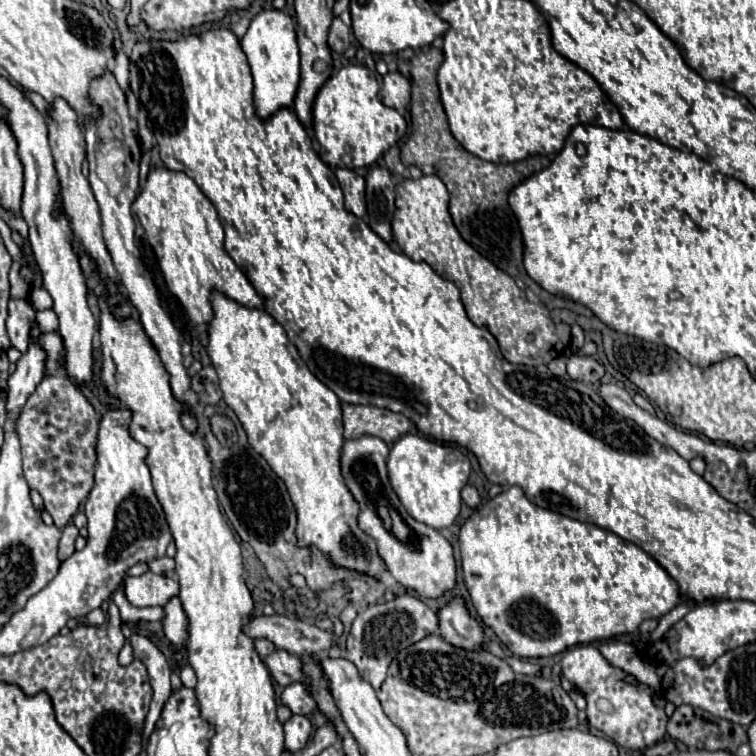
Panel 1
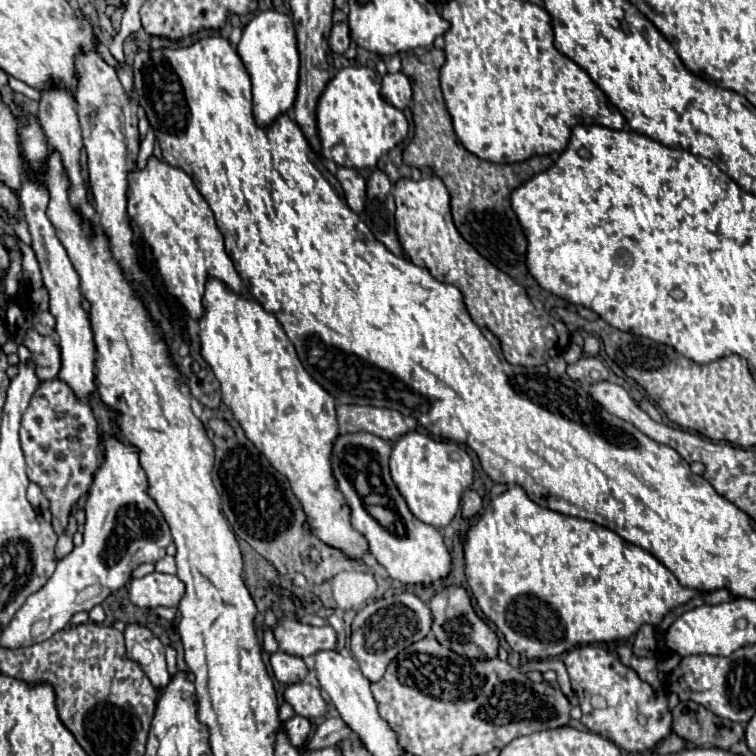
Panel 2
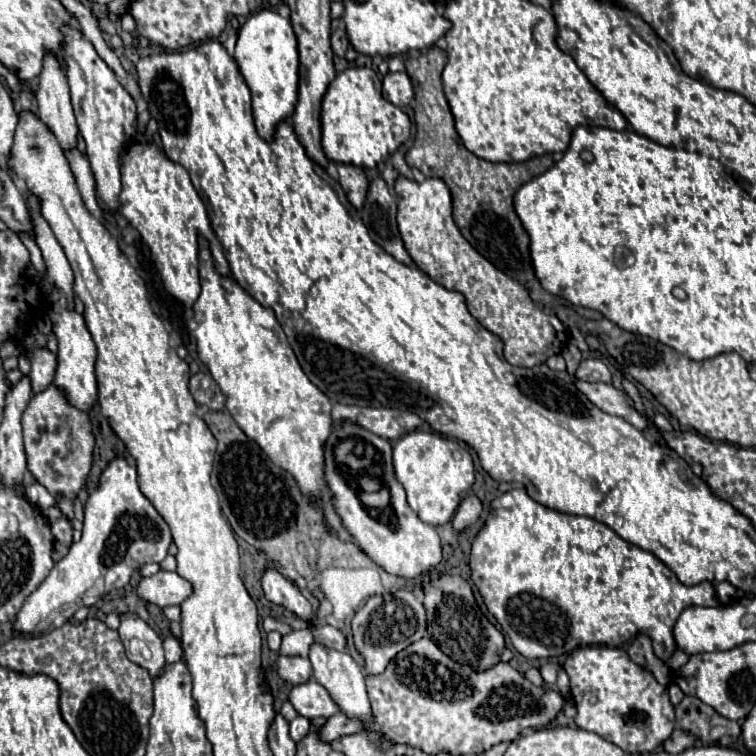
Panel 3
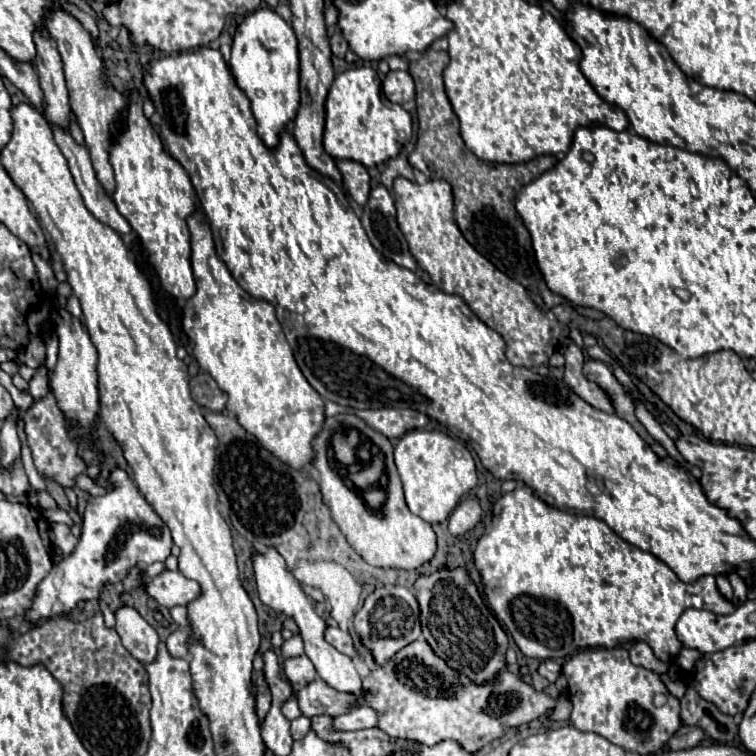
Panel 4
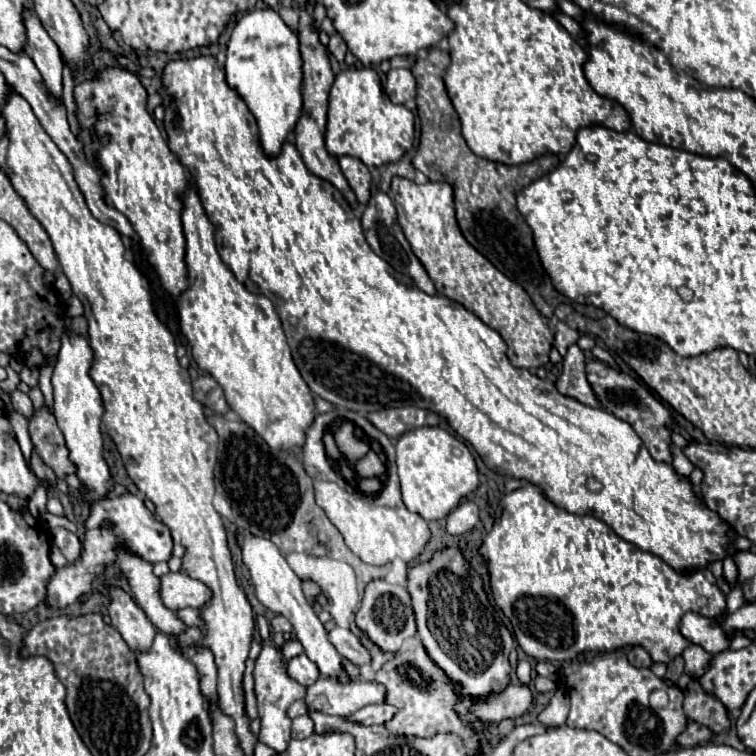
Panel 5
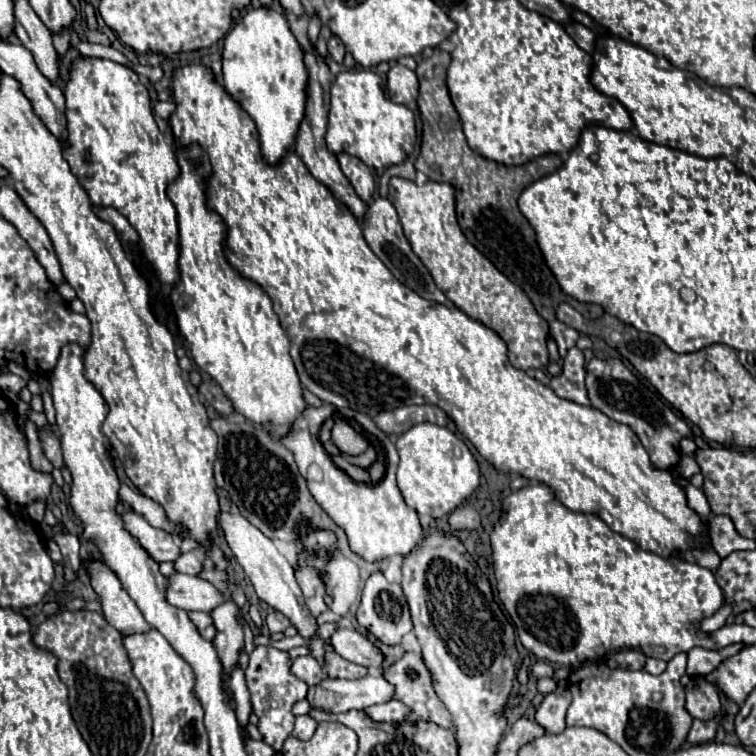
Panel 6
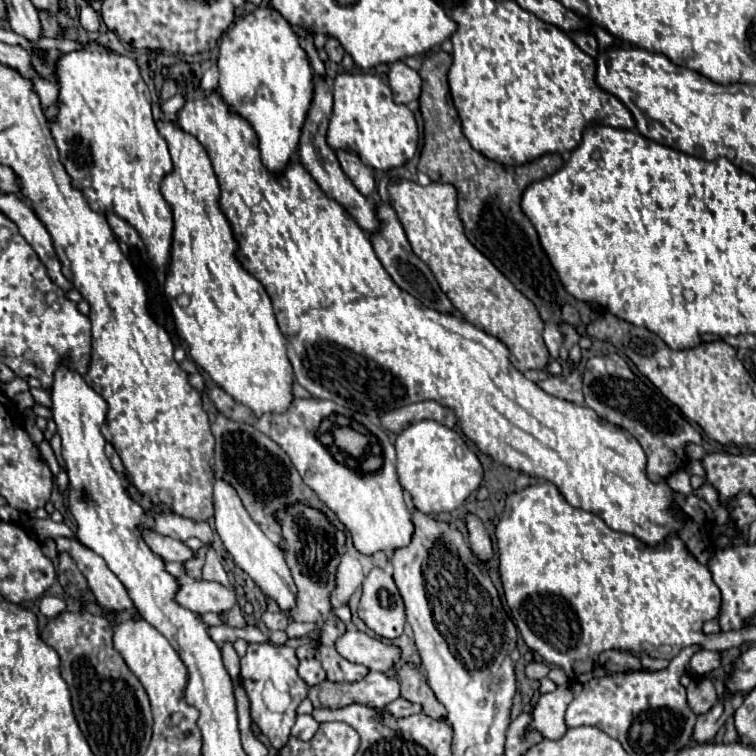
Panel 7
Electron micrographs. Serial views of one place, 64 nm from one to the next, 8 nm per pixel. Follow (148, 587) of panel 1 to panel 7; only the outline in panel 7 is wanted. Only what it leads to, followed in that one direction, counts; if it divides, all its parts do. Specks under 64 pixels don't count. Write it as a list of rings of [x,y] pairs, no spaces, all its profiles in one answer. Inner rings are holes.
[[[184,574],[180,580],[180,592],[176,594],[176,600],[198,614],[206,612],[218,612],[228,614],[236,606],[236,592],[222,586],[220,582],[206,582],[206,580],[194,580],[188,574]]]

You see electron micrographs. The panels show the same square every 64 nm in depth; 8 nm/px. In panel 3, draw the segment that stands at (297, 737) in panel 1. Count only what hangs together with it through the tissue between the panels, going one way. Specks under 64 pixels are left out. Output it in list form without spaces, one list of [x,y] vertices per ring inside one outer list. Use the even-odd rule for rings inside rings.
[[[298,716],[290,722],[290,736],[294,742],[300,742],[308,734],[308,730],[310,730],[310,720],[304,716]]]

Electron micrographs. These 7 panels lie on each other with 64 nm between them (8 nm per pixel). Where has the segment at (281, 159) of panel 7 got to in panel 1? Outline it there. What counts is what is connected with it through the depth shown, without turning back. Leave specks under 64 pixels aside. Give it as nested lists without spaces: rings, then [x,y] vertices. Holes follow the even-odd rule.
[[[262,10],[248,26],[240,40],[242,52],[248,58],[254,76],[254,108],[256,114],[266,120],[282,108],[290,108],[300,82],[300,56],[294,32],[294,20],[280,10]]]

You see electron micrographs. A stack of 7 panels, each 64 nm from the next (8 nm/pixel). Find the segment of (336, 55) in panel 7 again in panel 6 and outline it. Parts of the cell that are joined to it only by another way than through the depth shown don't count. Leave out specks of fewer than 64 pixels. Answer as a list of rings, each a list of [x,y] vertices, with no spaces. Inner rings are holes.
[[[332,36],[330,40],[328,40],[328,52],[330,52],[330,56],[332,56],[332,60],[336,60],[338,64],[342,64],[342,60],[344,60],[344,44],[340,42],[340,38],[336,38],[336,36]]]

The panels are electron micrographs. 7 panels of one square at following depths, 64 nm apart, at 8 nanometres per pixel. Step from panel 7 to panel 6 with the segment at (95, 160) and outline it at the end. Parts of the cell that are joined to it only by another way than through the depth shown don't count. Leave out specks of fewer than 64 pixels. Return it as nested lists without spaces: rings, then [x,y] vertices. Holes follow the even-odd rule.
[[[74,58],[72,60],[72,66],[70,66],[70,76],[66,80],[66,88],[64,88],[64,98],[66,98],[66,130],[68,130],[68,136],[66,140],[60,140],[62,144],[62,154],[64,154],[64,160],[70,164],[70,170],[72,174],[78,178],[78,182],[82,184],[82,188],[88,192],[90,196],[90,202],[92,206],[112,206],[116,208],[122,216],[128,218],[128,222],[134,226],[134,230],[140,234],[142,238],[142,244],[144,244],[144,256],[148,258],[148,262],[154,266],[154,270],[158,272],[160,280],[166,282],[166,284],[176,284],[178,280],[178,268],[176,268],[176,260],[178,260],[178,222],[176,222],[176,208],[174,204],[168,200],[166,196],[166,186],[180,174],[180,168],[176,164],[176,154],[174,154],[174,148],[172,144],[166,140],[166,136],[158,130],[156,122],[154,122],[154,114],[152,114],[152,106],[150,106],[150,96],[148,96],[148,90],[146,86],[140,82],[138,74],[124,66],[124,64],[118,64],[118,62],[112,62],[112,60],[102,60],[102,58]]]

